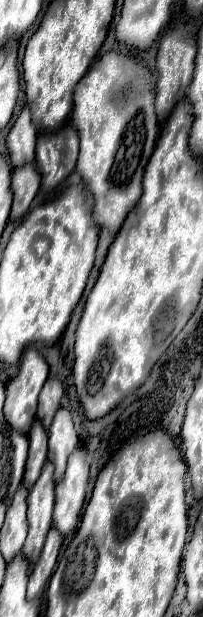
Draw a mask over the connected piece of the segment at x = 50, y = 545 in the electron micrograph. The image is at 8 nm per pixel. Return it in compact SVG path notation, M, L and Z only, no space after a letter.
M50 528L48 540L46 540L46 544L42 548L42 554L40 554L40 560L34 564L34 568L30 572L28 592L26 592L28 600L34 600L34 598L40 598L42 596L44 586L46 586L46 582L52 576L52 570L54 570L54 564L56 564L60 546L62 546L62 534L56 528Z

